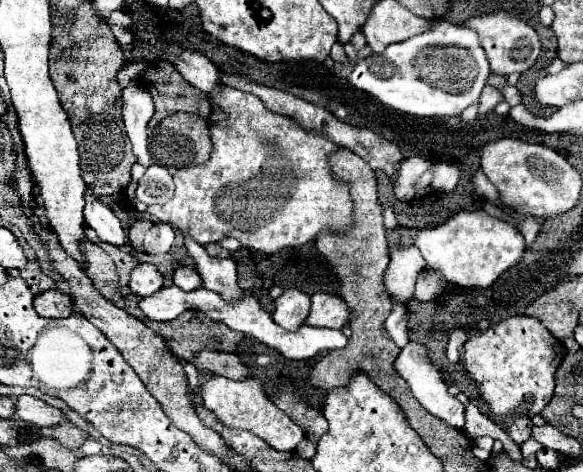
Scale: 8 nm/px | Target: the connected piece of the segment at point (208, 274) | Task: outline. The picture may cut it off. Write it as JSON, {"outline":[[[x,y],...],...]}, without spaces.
{"outline":[[[186,236],[186,248],[198,266],[198,272],[204,280],[202,286],[206,290],[220,294],[230,304],[238,302],[244,296],[244,290],[236,282],[236,264],[232,258],[216,260],[208,256],[206,248],[196,244],[196,240],[192,240],[190,236]]]}

